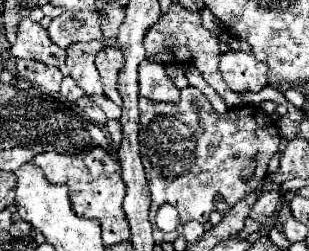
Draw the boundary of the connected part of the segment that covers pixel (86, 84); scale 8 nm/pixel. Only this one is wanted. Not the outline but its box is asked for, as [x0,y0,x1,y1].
[66,42,104,96]

